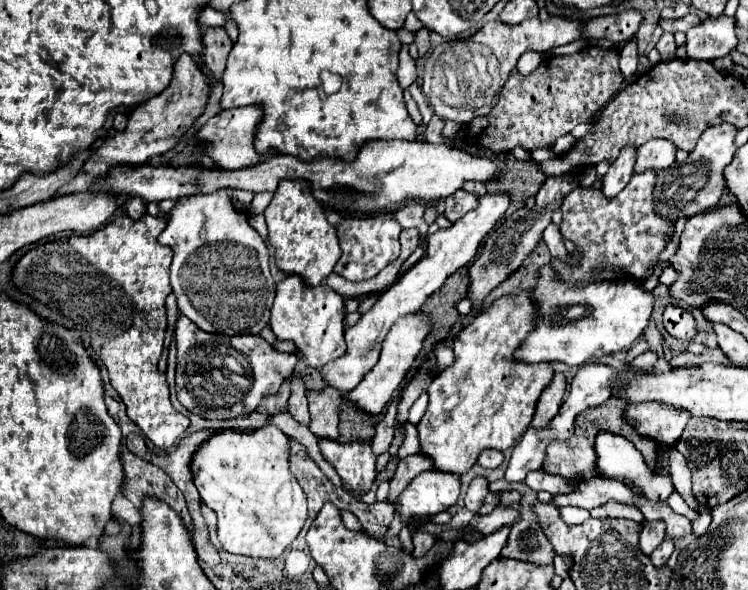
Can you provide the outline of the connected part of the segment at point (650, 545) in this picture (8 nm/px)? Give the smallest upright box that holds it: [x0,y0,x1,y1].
[640,521,666,555]

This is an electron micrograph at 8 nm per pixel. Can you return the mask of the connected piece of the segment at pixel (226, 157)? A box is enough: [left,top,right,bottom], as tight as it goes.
[196,107,274,169]

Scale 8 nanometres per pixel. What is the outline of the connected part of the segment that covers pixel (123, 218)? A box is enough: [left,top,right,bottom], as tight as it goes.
[12,215,190,449]

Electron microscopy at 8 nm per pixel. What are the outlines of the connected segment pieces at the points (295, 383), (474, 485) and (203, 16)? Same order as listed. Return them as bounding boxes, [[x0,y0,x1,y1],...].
[[286,377,310,425],[464,477,488,513],[200,7,226,27]]

